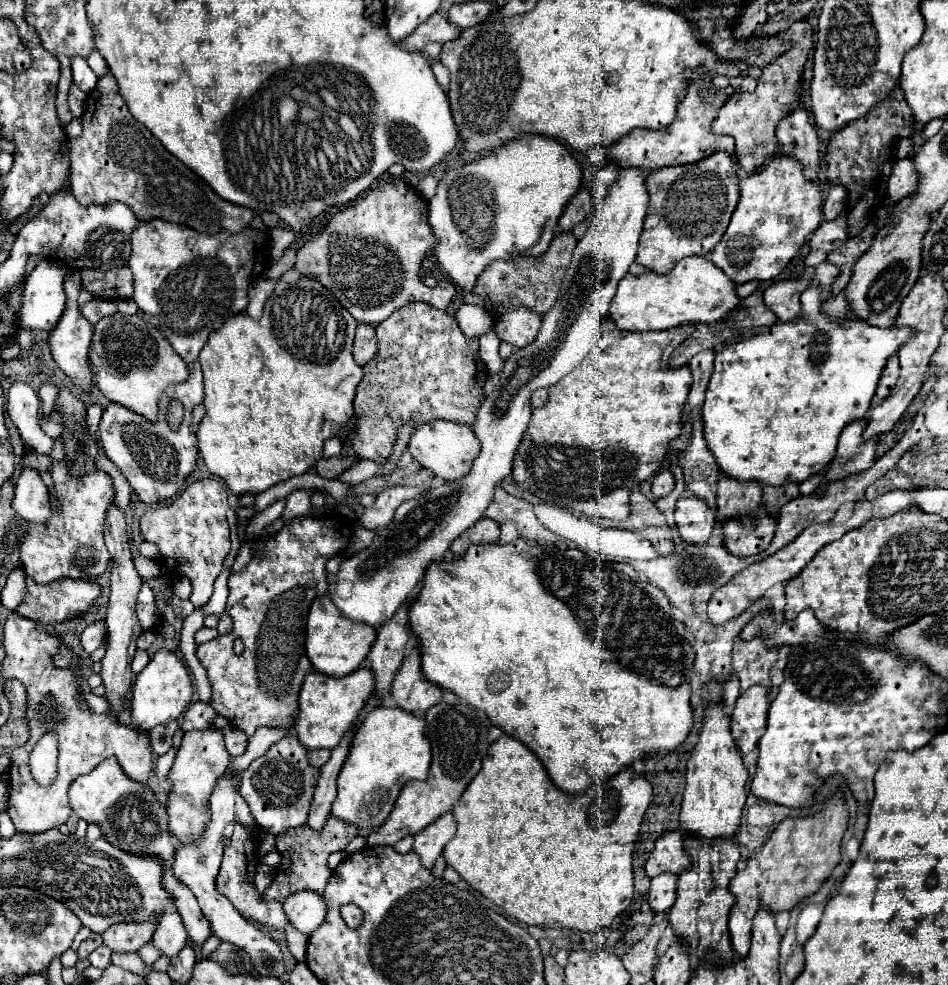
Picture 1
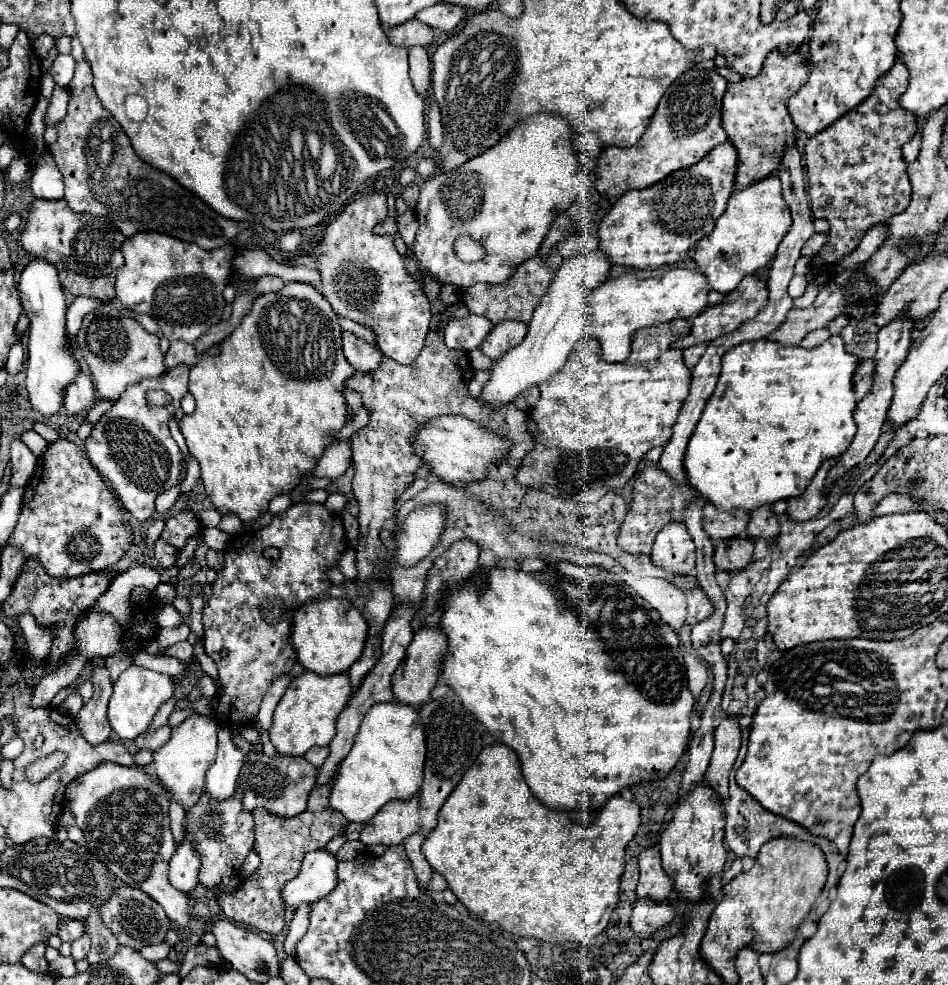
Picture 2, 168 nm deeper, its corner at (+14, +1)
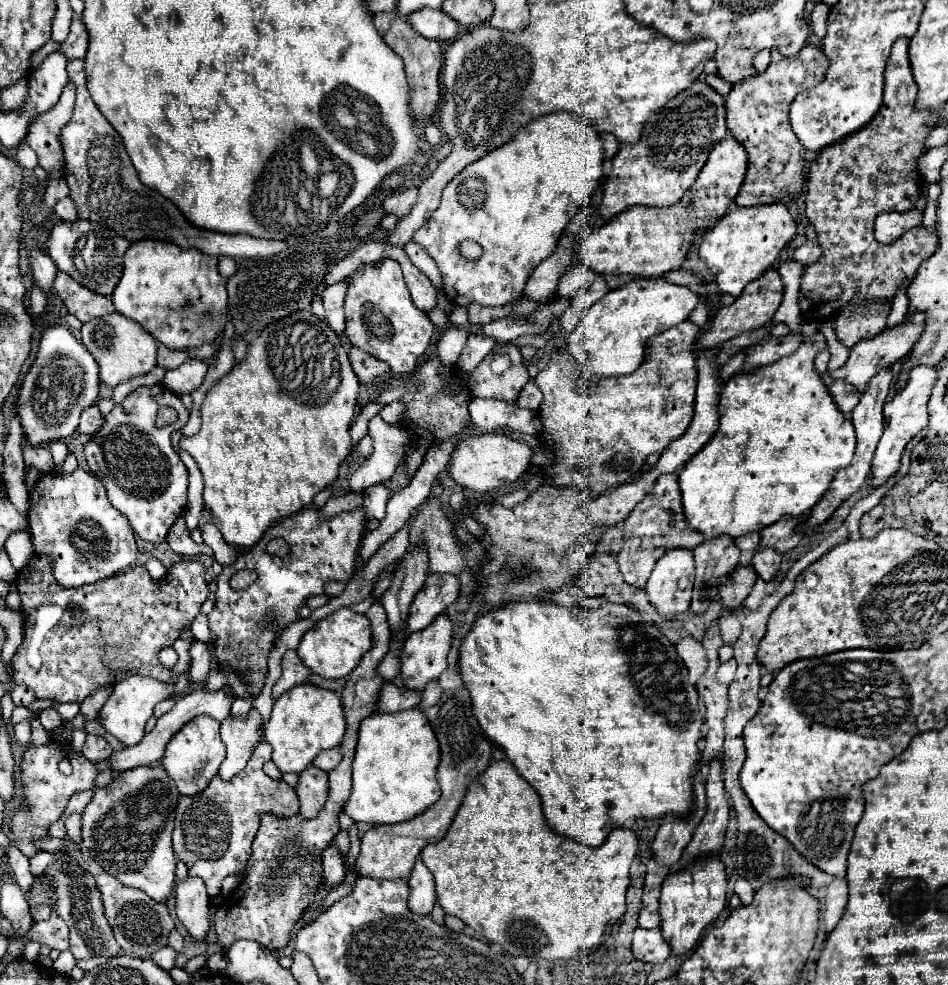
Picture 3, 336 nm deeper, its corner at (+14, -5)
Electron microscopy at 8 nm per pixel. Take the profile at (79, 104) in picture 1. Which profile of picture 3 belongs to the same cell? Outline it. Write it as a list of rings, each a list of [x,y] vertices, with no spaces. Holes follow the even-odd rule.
[[[68,81],[58,105],[54,105],[52,111],[46,111],[40,117],[36,117],[30,125],[26,141],[36,151],[40,167],[46,171],[62,169],[64,165],[64,155],[60,147],[60,129],[72,117],[74,99],[76,99],[76,91],[74,85]]]

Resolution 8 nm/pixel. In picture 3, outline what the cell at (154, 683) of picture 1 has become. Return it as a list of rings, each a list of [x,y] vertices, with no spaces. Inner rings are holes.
[[[130,675],[126,679],[122,679],[120,683],[114,685],[112,695],[108,697],[108,701],[104,703],[104,707],[100,709],[98,717],[102,727],[114,735],[116,739],[120,739],[126,747],[136,745],[138,741],[142,741],[144,737],[144,727],[146,721],[152,717],[152,709],[156,703],[170,699],[174,693],[170,683],[162,683],[158,679],[150,679],[150,677],[140,677],[140,675]]]

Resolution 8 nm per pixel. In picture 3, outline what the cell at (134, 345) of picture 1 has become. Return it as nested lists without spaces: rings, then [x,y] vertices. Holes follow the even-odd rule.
[[[110,313],[108,317],[96,317],[82,325],[82,343],[92,353],[100,369],[100,383],[106,387],[116,387],[132,377],[150,373],[156,367],[156,339],[144,331],[136,321],[124,317],[122,313]]]

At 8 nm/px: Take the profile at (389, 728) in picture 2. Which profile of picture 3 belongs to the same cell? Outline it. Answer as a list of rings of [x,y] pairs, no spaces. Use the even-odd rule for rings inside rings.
[[[414,707],[398,713],[372,713],[360,725],[354,757],[354,785],[344,813],[356,823],[402,823],[420,815],[440,797],[436,765],[440,747],[424,713]]]

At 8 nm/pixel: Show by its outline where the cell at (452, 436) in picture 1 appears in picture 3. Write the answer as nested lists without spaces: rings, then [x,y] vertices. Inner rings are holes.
[[[484,433],[484,435],[472,435],[472,437],[460,437],[456,447],[452,449],[450,463],[448,463],[448,473],[450,477],[478,493],[490,493],[500,489],[504,483],[512,483],[524,475],[524,471],[530,465],[530,447],[522,441],[514,441],[508,435],[498,435],[498,433]]]

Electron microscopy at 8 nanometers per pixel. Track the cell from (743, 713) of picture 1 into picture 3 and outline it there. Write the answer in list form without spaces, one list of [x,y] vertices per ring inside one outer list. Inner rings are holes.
[[[712,759],[710,761],[710,773],[706,779],[706,815],[702,817],[700,825],[696,827],[692,841],[684,849],[682,859],[672,865],[672,871],[678,871],[684,867],[684,863],[708,855],[708,853],[720,853],[724,843],[724,833],[728,827],[728,801],[724,793],[724,781],[722,781],[722,761]]]

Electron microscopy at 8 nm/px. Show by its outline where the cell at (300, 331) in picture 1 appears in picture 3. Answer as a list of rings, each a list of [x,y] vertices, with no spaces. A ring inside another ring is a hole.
[[[312,311],[304,319],[286,317],[268,325],[268,329],[250,341],[246,359],[212,385],[200,407],[200,431],[192,437],[182,437],[180,447],[194,457],[202,471],[204,503],[216,517],[212,521],[226,543],[252,547],[276,519],[306,509],[318,491],[336,481],[340,461],[352,451],[348,429],[354,417],[358,389],[360,381],[350,367],[338,335]],[[298,345],[302,347],[300,367]]]

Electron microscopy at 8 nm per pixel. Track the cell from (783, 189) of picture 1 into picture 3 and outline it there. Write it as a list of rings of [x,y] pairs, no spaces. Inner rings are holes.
[[[768,203],[756,207],[734,207],[726,213],[702,239],[698,247],[700,259],[712,275],[712,283],[720,293],[738,297],[748,281],[758,279],[778,259],[780,251],[796,235],[796,225],[784,203]]]

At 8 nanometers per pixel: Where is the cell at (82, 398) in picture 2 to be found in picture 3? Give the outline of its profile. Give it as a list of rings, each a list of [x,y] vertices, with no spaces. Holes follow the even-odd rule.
[[[90,405],[88,409],[84,409],[84,413],[80,415],[80,425],[78,425],[78,433],[88,433],[94,435],[100,427],[104,425],[104,419],[98,411],[96,405]]]

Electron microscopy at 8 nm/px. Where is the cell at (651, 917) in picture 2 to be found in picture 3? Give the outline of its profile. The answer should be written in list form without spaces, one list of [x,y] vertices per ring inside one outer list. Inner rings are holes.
[[[634,929],[634,939],[632,939],[632,953],[640,961],[650,961],[650,963],[664,963],[666,957],[670,955],[670,945],[664,941],[660,929]]]

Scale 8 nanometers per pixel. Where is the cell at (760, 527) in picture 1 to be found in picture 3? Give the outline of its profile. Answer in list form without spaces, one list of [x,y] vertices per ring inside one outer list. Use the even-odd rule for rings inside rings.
[[[738,565],[732,573],[728,573],[728,579],[720,583],[720,599],[722,605],[728,609],[736,609],[744,603],[748,597],[752,585],[756,581],[756,571],[752,565]]]

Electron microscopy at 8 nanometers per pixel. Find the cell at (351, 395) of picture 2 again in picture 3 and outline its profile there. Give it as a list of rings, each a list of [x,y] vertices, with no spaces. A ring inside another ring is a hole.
[[[354,347],[348,349],[348,359],[350,359],[350,365],[352,365],[356,377],[362,383],[372,383],[374,379],[378,379],[390,371],[388,363],[384,363],[360,349],[354,349]]]

